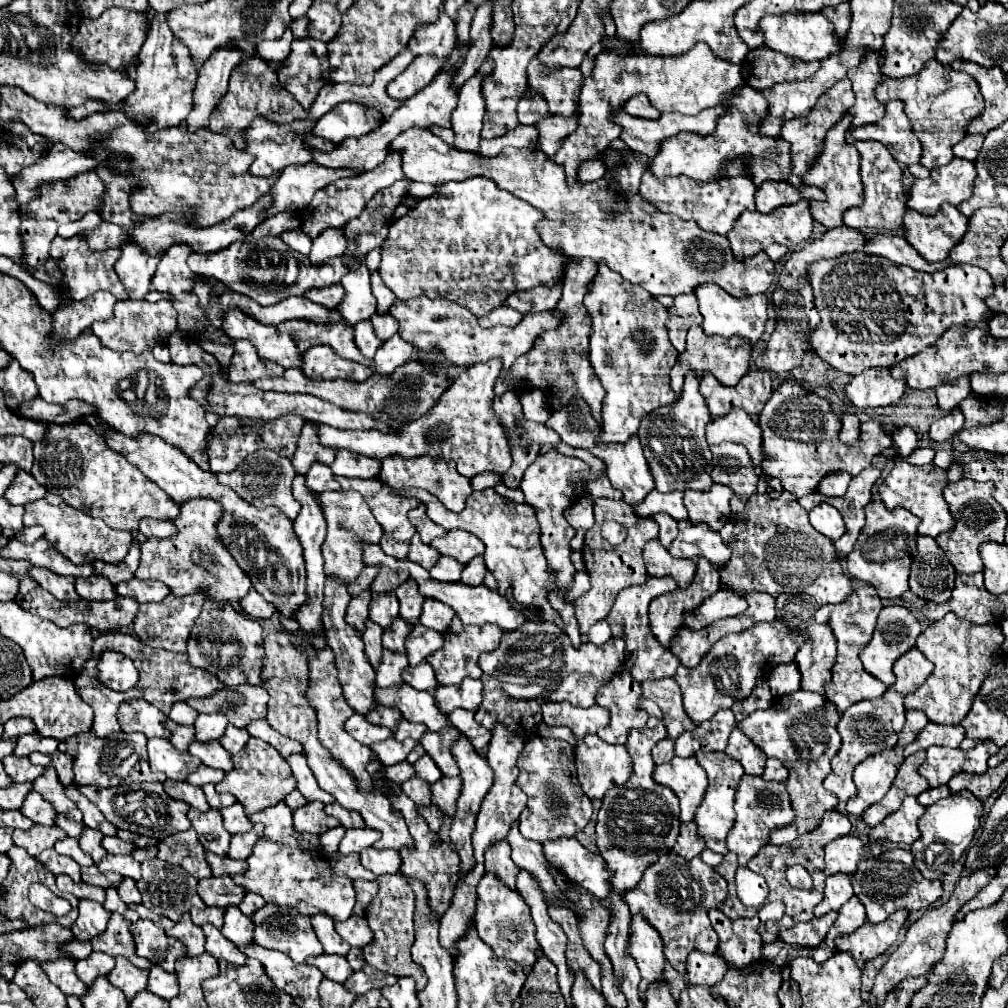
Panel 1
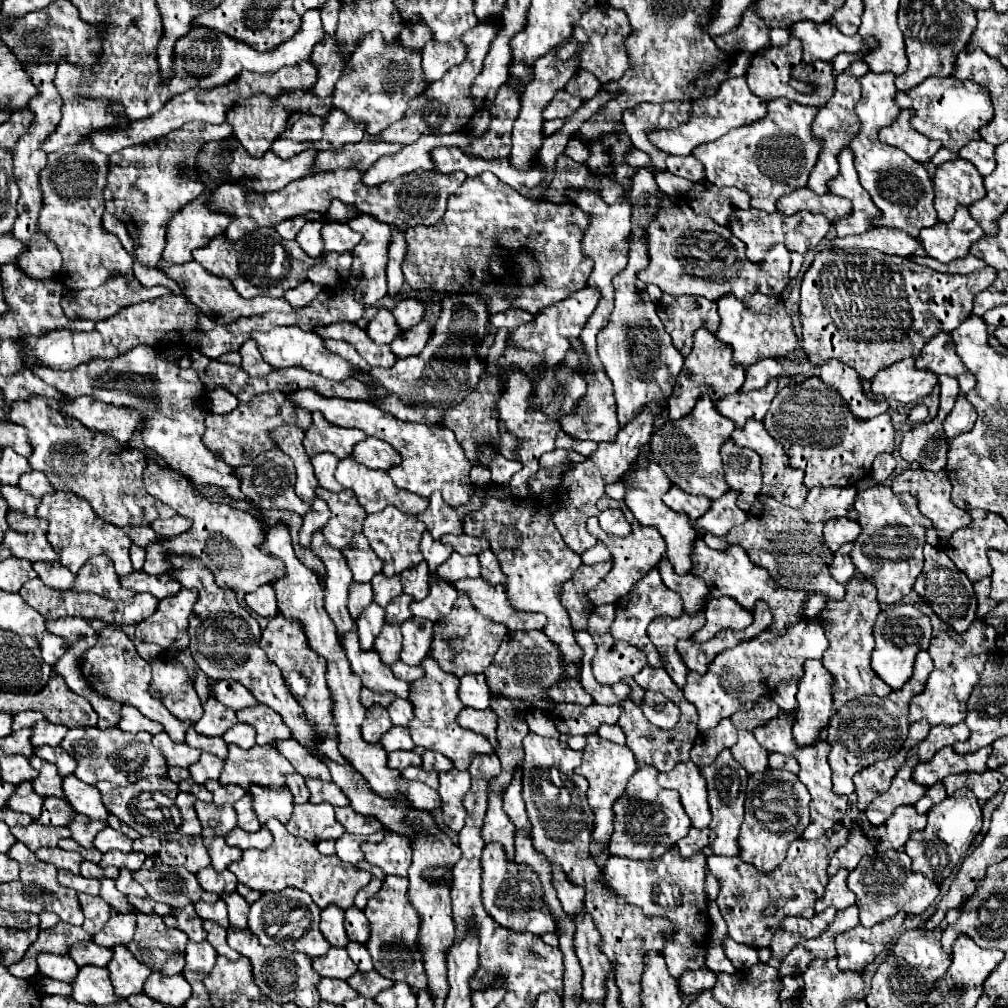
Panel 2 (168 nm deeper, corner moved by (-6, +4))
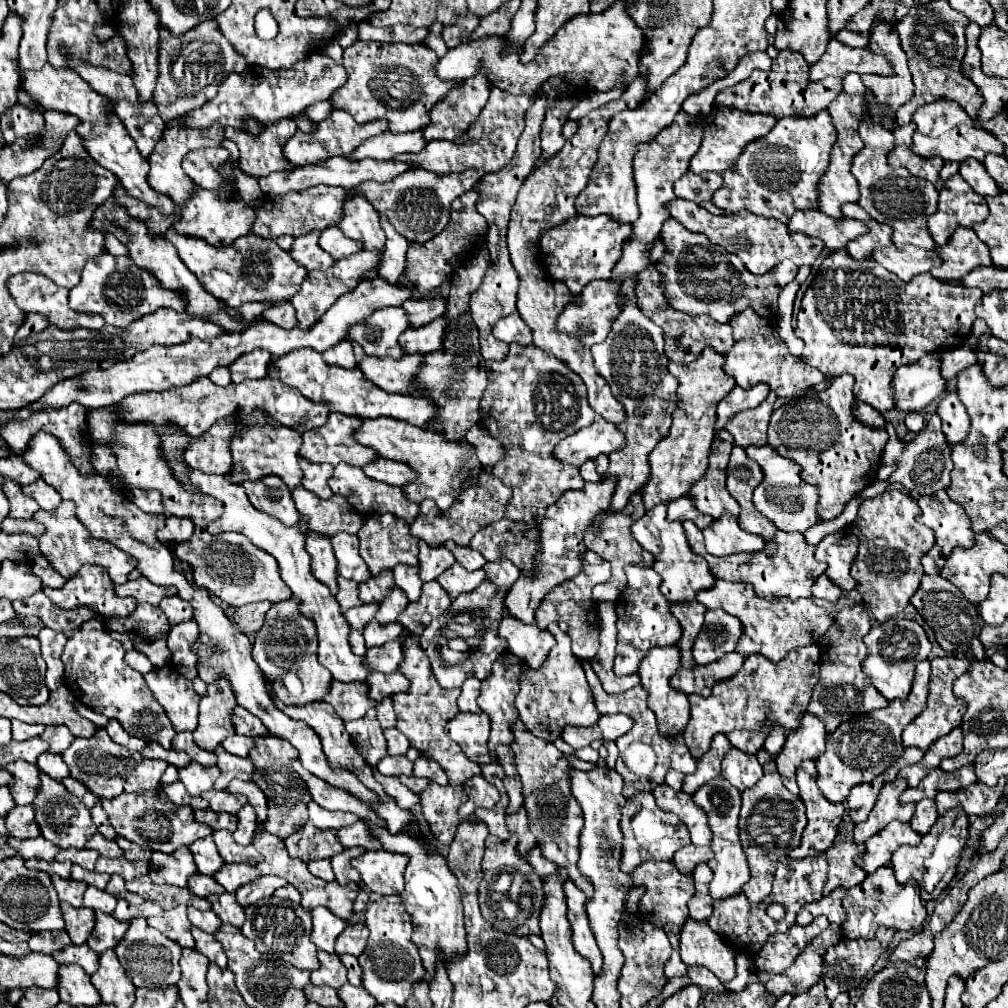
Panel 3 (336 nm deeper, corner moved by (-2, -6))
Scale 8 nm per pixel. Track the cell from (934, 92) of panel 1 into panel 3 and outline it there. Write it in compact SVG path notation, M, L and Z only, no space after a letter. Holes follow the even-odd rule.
M938 99L926 104L914 113L912 121L918 125L918 129L914 133L912 151L920 157L926 157L926 159L942 157L944 161L956 161L956 163L962 163L962 161L972 157L972 159L978 159L982 163L988 153L1004 155L1002 141L998 141L988 131L974 129L972 119L966 115L964 109L955 101Z

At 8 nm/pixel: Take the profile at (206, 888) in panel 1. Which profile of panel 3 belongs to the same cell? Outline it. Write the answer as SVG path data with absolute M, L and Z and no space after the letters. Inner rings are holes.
M194 873L188 879L188 889L198 895L198 897L208 897L212 893L224 893L224 887L220 883L216 883L210 875L202 875L202 873Z

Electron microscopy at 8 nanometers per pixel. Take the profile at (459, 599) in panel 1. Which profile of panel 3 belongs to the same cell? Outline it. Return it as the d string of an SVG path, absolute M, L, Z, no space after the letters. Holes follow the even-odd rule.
M504 613L498 633L502 637L506 637L508 649L516 657L524 659L526 667L530 667L530 669L538 669L546 661L550 649L556 643L548 631L538 631L538 627L534 627L534 623L532 625L518 623L518 619L510 619L510 615L506 615L506 613Z

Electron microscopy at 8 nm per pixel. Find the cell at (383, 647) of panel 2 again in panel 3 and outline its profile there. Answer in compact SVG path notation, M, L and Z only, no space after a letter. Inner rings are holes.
M372 619L372 621L364 627L366 647L374 647L374 645L382 645L382 643L386 643L386 641L394 641L402 631L404 631L404 627L402 627L400 623L380 625L376 619Z

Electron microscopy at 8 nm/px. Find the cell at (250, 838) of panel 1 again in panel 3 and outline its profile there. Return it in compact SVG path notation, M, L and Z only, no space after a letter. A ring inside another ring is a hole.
M220 829L212 837L214 837L214 843L216 843L218 853L222 855L224 863L240 863L240 861L248 861L250 857L254 857L256 861L262 861L262 855L258 855L258 851L254 849L254 845L248 845L248 847L238 845L232 839L232 833L230 831Z

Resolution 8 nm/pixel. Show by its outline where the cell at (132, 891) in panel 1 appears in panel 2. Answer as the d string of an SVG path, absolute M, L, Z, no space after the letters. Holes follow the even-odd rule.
M122 869L120 871L120 877L116 879L116 885L118 885L118 891L126 893L126 895L136 895L136 897L146 897L146 891L142 889L142 885L138 885L134 879L132 879L132 873L128 869Z

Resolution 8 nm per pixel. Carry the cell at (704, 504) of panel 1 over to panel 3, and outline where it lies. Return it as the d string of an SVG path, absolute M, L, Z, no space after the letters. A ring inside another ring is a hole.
M724 515L704 529L706 551L716 557L728 557L734 553L758 553L764 549L766 541L758 535L750 535L740 529L732 515Z

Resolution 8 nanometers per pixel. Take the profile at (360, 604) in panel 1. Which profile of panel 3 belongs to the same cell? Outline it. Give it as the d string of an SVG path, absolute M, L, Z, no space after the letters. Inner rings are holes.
M338 577L338 593L334 595L342 613L352 609L352 607L358 607L362 605L362 601L358 599L358 583L352 581L352 579L342 579Z

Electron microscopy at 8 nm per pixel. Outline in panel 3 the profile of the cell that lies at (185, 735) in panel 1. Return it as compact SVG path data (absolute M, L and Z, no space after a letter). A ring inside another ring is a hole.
M98 619L82 623L82 627L78 627L78 631L68 637L62 653L62 661L66 667L64 685L80 703L90 707L92 711L122 723L122 727L130 735L154 741L162 747L170 747L170 739L176 731L160 703L154 699L152 691L146 687L144 677L124 661L124 653L126 651L122 643L116 641Z

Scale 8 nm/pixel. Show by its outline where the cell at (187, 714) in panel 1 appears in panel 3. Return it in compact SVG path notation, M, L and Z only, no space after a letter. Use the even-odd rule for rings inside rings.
M172 665L154 667L144 675L150 691L164 707L176 731L194 731L198 723L198 693L184 675Z

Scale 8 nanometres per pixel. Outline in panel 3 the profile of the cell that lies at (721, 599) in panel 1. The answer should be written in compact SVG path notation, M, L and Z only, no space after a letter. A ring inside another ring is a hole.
M706 611L704 629L694 641L692 653L698 665L708 665L722 659L726 653L734 651L742 635L742 623L724 611Z

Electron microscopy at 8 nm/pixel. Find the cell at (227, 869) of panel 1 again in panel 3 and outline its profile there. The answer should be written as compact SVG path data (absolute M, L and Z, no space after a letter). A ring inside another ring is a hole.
M208 835L206 839L198 839L190 845L190 851L194 855L196 867L202 875L214 875L214 871L218 871L218 867L222 867L222 857L218 855L218 849L214 847L212 837Z

